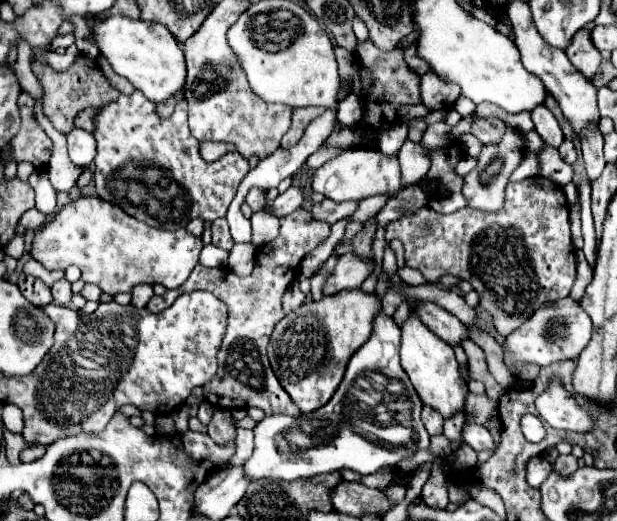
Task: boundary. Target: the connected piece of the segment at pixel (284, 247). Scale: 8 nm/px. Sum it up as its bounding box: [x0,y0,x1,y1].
[146,208,330,416]

